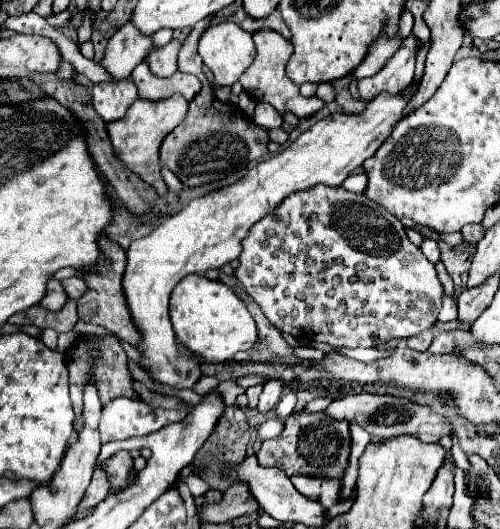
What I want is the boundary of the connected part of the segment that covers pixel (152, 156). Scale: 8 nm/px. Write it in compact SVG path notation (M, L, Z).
M173 94L163 100L145 100L139 96L131 104L131 108L127 110L127 116L123 116L123 120L115 120L115 122L107 124L107 132L109 132L111 144L115 148L115 154L125 162L125 166L129 170L139 172L139 176L159 192L159 196L167 196L167 192L169 192L167 184L161 176L159 146L161 146L163 138L185 120L187 104L189 102L181 94Z

